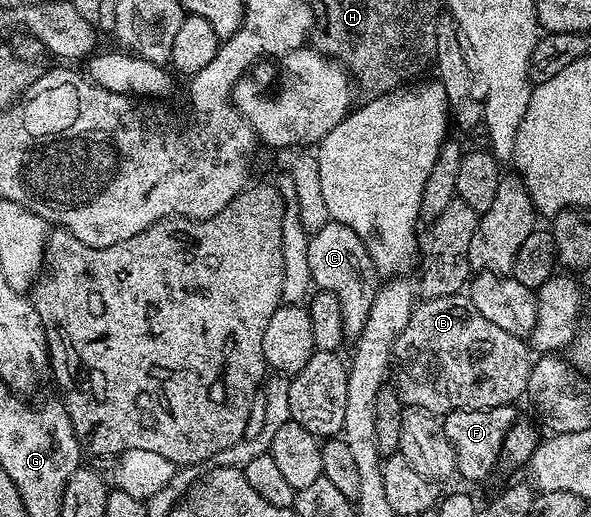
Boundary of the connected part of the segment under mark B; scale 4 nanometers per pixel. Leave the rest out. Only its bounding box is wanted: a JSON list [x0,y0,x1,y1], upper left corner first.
[393,293,533,415]

